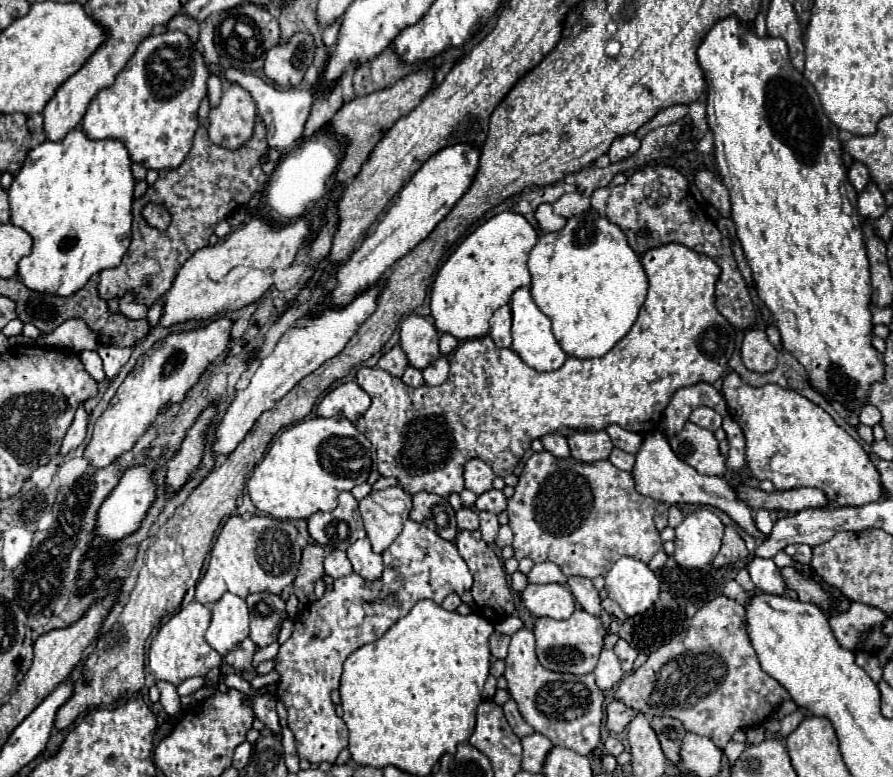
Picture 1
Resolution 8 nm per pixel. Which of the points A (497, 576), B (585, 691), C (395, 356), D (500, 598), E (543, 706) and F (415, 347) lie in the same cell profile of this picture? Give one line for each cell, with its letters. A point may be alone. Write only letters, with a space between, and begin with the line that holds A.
A D
B E
C
F

